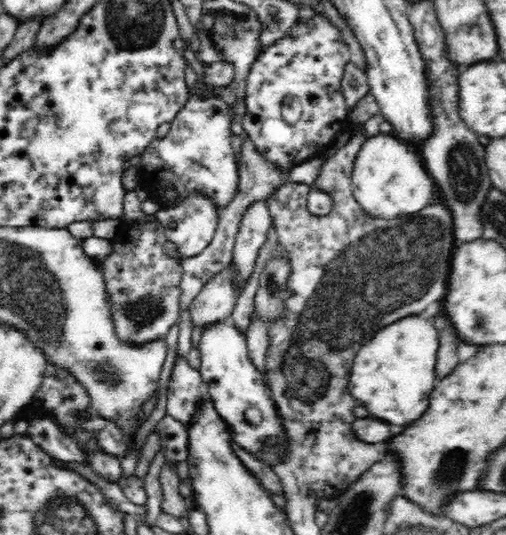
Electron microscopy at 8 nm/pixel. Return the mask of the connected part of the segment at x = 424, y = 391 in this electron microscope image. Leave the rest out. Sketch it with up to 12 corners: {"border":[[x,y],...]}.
{"border":[[407,316],[355,356],[369,417],[411,425],[435,388],[437,328]]}

